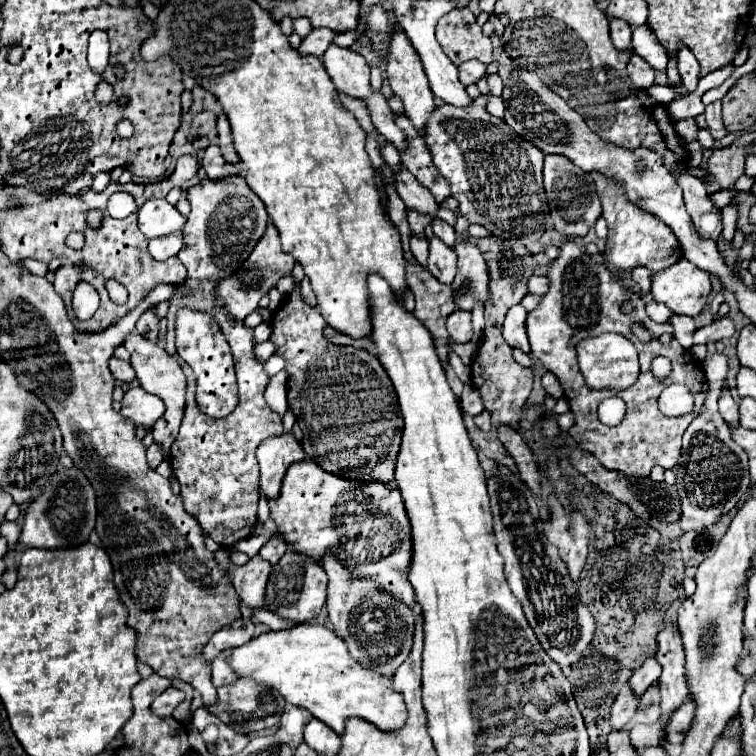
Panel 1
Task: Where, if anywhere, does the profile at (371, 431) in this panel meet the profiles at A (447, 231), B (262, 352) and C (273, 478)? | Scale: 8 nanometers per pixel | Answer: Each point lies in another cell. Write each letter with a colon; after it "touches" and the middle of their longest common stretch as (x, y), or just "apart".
A: apart
B: touches (273, 344)
C: touches (303, 449)

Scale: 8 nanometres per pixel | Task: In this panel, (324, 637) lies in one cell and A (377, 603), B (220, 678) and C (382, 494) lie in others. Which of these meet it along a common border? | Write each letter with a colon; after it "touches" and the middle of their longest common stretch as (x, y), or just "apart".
A: touches (356, 658)
B: touches (229, 664)
C: apart

